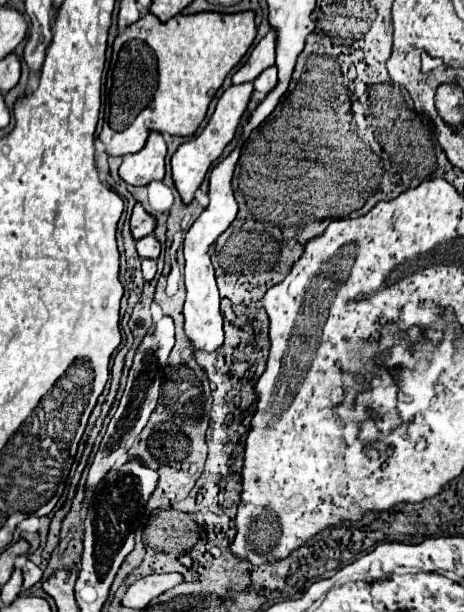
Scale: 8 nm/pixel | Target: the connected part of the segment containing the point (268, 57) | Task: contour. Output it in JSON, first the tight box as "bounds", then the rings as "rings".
{"bounds":[232,33,276,85],"rings":[[[268,33],[252,49],[250,59],[232,75],[232,85],[254,81],[264,69],[268,69],[268,67],[274,65],[274,57],[276,57],[276,41],[274,41],[274,33]]]}

